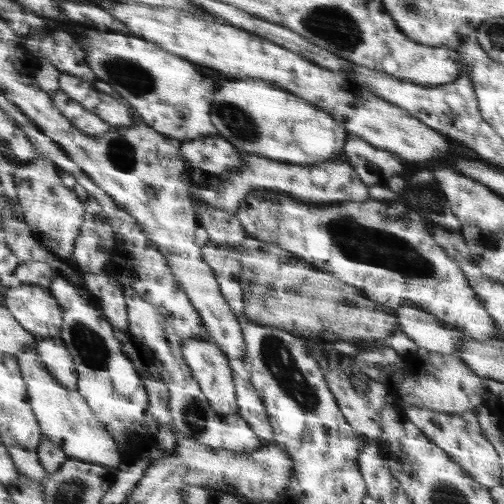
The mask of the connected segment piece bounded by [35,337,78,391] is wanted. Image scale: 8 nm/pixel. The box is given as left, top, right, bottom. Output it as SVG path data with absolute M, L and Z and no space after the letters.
M56 337L50 339L39 338L35 344L43 366L47 368L56 381L70 390L77 390L78 372L74 359L70 356L63 340Z

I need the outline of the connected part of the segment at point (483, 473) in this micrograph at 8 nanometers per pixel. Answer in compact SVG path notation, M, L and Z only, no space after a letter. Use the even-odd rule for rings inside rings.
M424 407L406 408L406 415L436 446L442 447L452 459L464 466L468 474L484 487L494 488L502 481L502 462L493 443L486 437L476 410L462 414L444 413Z

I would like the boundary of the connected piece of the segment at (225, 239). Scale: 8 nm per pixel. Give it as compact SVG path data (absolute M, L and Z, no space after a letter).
M210 206L210 208L204 208L198 214L200 214L200 222L202 222L200 226L206 228L212 242L236 246L246 238L246 232L240 226L239 217L234 216L234 213Z

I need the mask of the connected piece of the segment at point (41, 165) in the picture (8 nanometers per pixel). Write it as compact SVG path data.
M42 158L28 163L28 166L20 166L14 172L14 184L16 184L18 204L24 212L24 220L28 222L28 226L36 230L38 236L44 238L48 250L66 260L73 257L74 242L81 234L80 226L83 226L86 206L82 206L80 198L60 182L60 174L56 172L54 165L52 161L48 162Z

